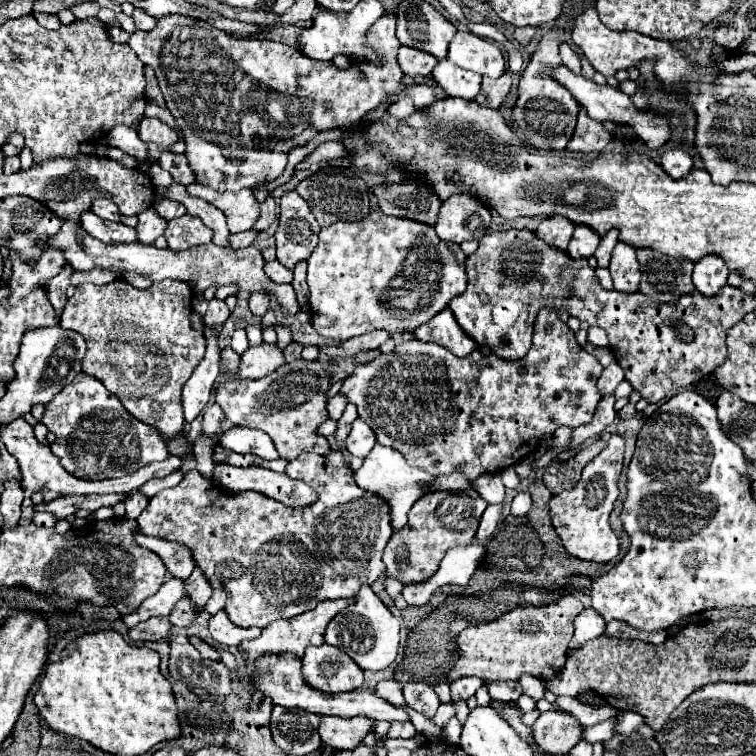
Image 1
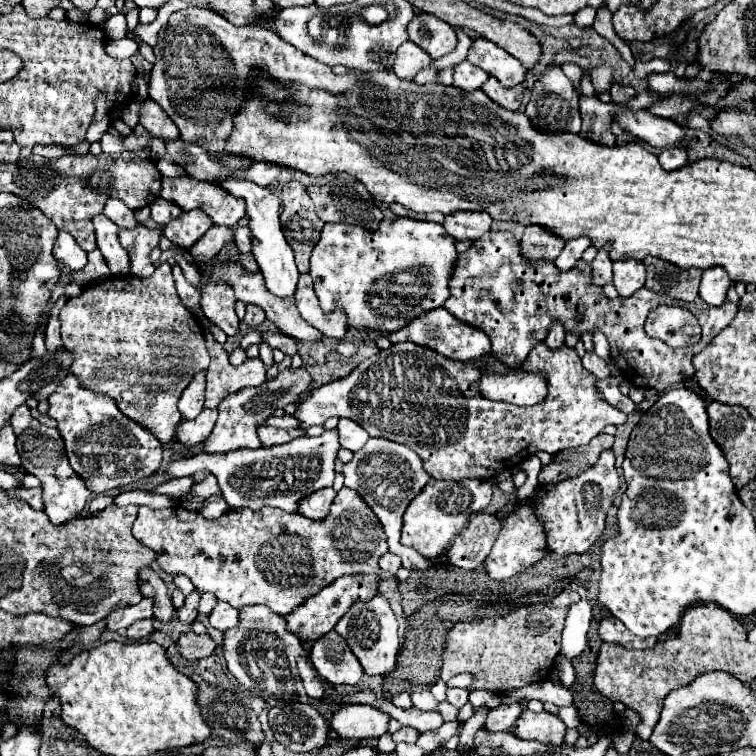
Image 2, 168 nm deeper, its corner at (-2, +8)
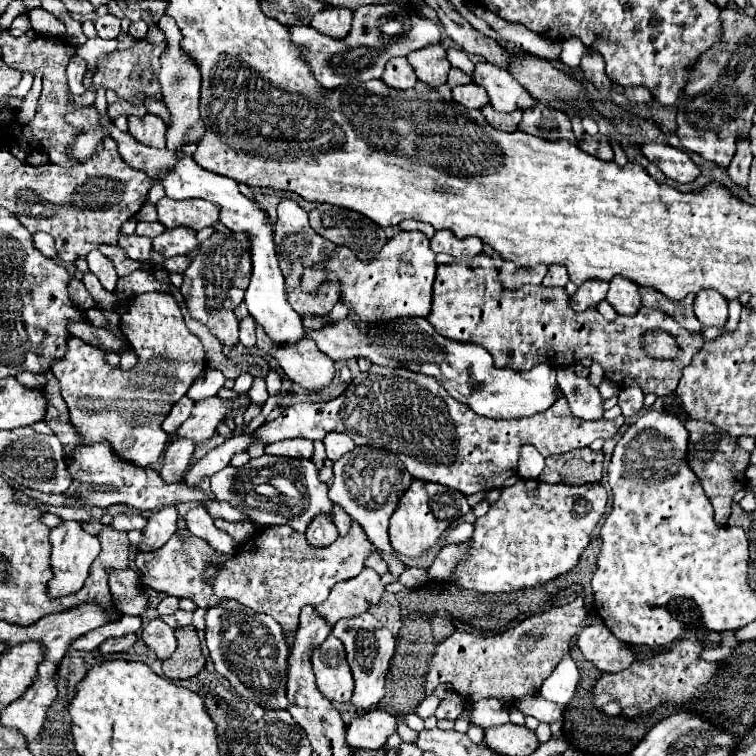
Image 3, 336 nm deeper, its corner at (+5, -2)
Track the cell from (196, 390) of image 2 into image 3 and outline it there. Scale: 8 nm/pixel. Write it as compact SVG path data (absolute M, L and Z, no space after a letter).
M183 396L183 398L171 408L171 412L167 414L167 418L163 420L163 424L161 424L163 430L165 430L167 434L175 432L175 430L189 418L191 410L193 410L193 400L187 398L187 396Z

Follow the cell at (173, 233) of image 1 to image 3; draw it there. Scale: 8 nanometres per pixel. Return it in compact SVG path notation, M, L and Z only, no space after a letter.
M185 226L165 230L157 238L153 238L153 250L165 258L169 256L185 256L191 250L197 248L197 236L195 230L189 230Z

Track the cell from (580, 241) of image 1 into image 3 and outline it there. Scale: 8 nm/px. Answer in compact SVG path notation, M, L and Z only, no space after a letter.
M549 266L549 272L547 276L543 278L543 286L561 286L565 288L565 284L569 282L569 276L567 276L567 268L565 266Z

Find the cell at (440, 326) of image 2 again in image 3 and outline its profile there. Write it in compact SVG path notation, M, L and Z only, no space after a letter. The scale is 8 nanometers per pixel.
M347 316L343 320L337 322L329 322L325 326L321 326L315 332L307 332L305 338L317 342L317 348L327 354L333 362L347 362L351 358L367 358L373 364L379 366L401 366L401 368L409 368L413 372L421 372L427 376L437 378L437 382L441 382L441 378L445 378L449 384L441 384L455 400L459 400L461 404L469 406L473 412L487 416L487 418L525 418L525 416L533 416L537 412L545 412L549 406L553 406L553 402L559 398L557 392L557 378L555 378L555 370L547 364L539 364L533 370L527 372L517 372L513 368L495 368L493 366L493 358L489 352L485 352L481 346L477 344L463 344L463 342L451 342L443 336L439 336L433 326L427 322L427 318L405 318L399 326L391 322L389 332L383 334L375 334L375 326L373 330L367 326L365 330L357 328L353 316Z

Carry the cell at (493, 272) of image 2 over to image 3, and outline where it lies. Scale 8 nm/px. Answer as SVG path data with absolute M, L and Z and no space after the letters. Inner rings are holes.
M477 254L467 261L455 260L450 264L438 265L431 312L427 316L427 322L437 330L437 334L455 342L481 344L493 356L495 366L511 366L523 372L537 364L563 368L573 366L583 358L591 358L603 366L605 378L617 388L637 384L645 394L651 392L655 396L675 392L683 368L689 366L691 358L705 344L701 334L687 332L671 316L655 308L641 308L635 316L617 316L613 322L607 322L595 308L591 308L581 312L581 324L577 320L579 314L571 310L563 288L501 288L493 260L485 254ZM653 330L663 330L679 338L679 358L651 358L643 350L643 336Z

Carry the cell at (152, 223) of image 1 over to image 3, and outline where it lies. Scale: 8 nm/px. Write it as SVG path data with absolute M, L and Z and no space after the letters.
M105 244L105 246L99 246L99 252L105 254L105 258L109 258L113 262L113 266L115 266L115 270L117 270L119 276L127 276L127 274L131 274L135 270L141 270L141 264L133 262L125 254L125 250L121 250L119 246L107 246Z

